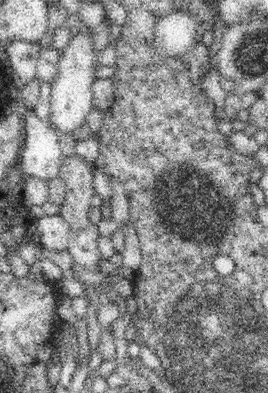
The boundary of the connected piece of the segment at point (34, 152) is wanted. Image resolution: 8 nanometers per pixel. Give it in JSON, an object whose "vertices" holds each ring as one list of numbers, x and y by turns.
{"vertices":[[27,109,24,115,26,139,18,163,22,177,53,180,58,177,63,157,57,133,41,122,33,109]]}

